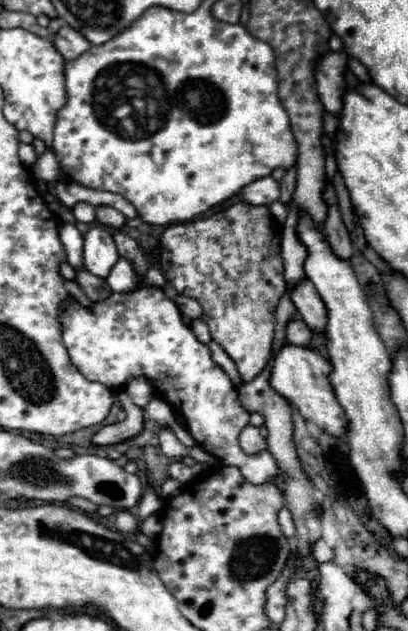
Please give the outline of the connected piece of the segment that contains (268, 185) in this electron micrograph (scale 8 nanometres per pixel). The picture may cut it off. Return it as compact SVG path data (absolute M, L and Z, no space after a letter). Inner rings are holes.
M270 176L258 178L258 180L254 180L254 182L250 182L248 186L242 188L242 200L246 204L252 204L252 206L270 204L270 202L278 200L278 194L280 194L278 182Z

